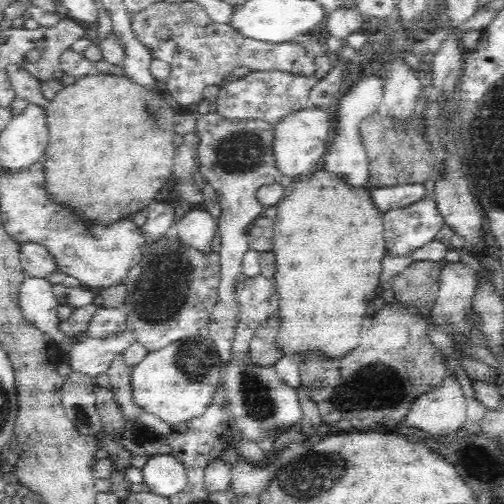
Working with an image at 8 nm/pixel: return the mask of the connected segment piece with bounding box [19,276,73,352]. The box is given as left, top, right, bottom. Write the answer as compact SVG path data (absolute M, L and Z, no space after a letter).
M27 277L21 286L19 300L26 320L41 329L53 342L55 341L65 352L73 346L73 340L64 338L59 331L55 308L59 304L54 295L53 284L44 278Z

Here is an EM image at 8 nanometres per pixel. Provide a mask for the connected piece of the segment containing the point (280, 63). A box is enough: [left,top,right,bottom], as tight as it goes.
[131,2,316,104]

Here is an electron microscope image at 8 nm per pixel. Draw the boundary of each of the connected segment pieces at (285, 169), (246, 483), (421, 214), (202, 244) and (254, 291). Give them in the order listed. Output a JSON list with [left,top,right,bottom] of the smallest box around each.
[[274,104,332,180],[222,442,271,499],[381,195,444,256],[174,208,216,250],[233,276,278,359]]

